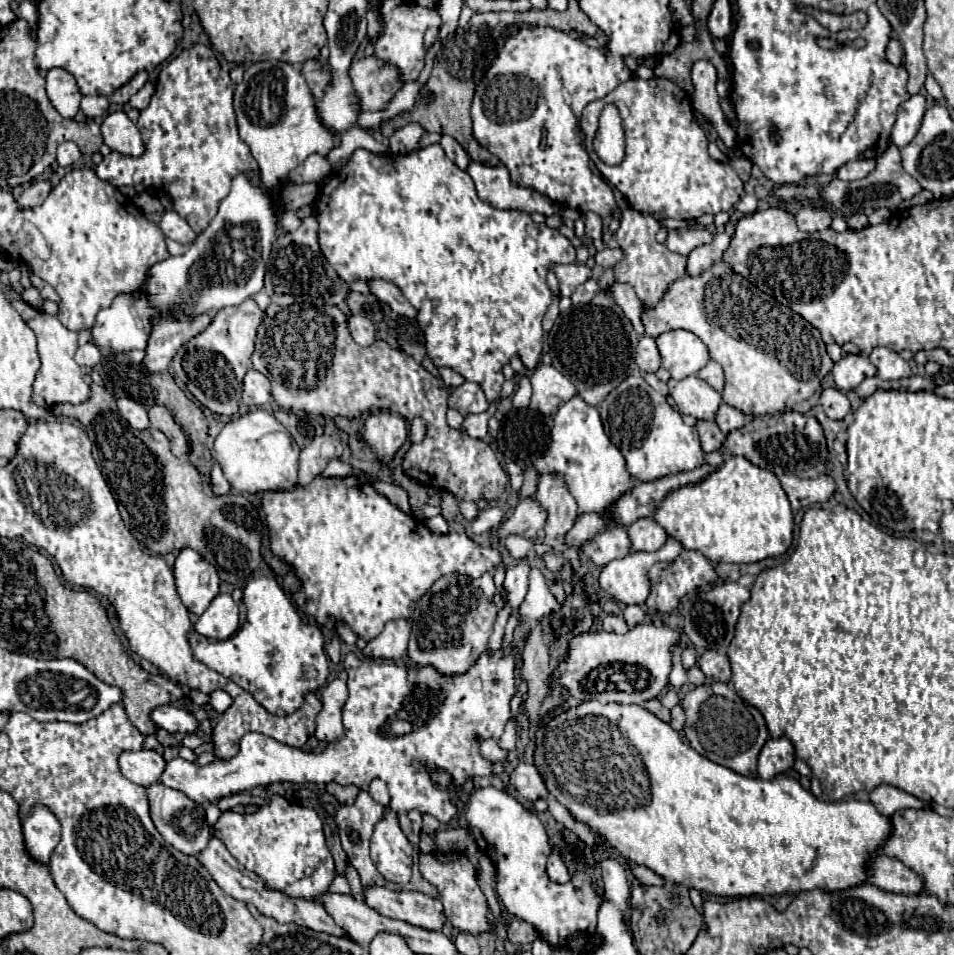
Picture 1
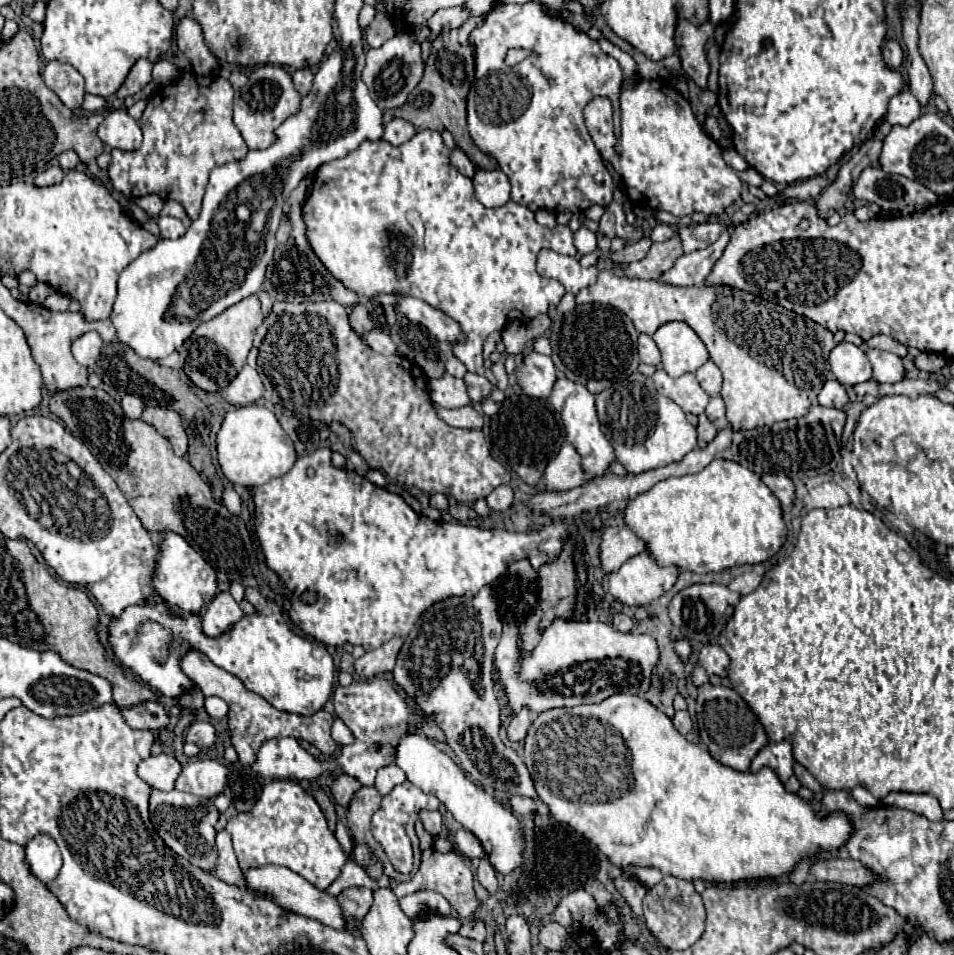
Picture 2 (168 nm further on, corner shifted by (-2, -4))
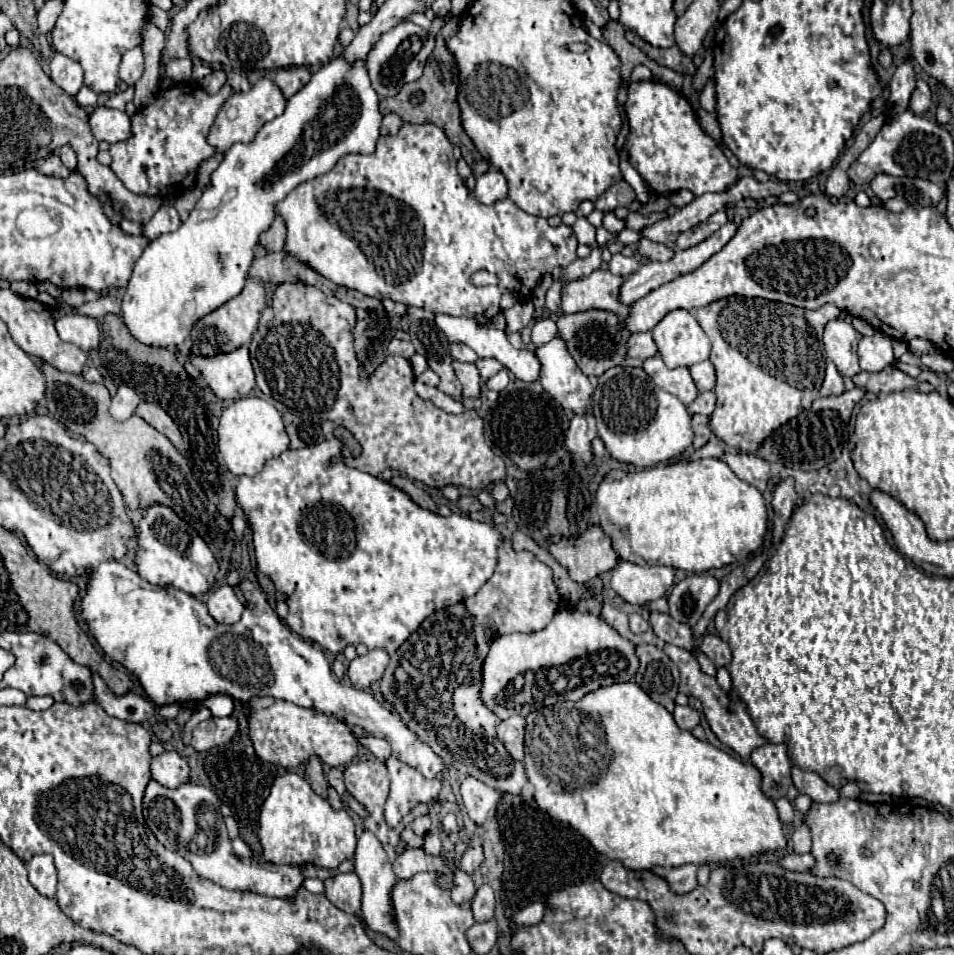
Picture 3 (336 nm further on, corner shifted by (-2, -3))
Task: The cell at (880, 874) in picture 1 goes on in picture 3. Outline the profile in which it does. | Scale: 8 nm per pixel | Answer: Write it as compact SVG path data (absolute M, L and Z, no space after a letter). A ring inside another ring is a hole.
M789 854L789 856L783 856L779 864L785 866L787 870L811 872L811 868L815 868L815 858L811 854Z

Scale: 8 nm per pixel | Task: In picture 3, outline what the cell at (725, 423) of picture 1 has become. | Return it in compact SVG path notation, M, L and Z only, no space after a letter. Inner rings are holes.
M699 392L699 396L695 398L695 402L691 406L687 406L689 414L705 414L705 416L711 416L713 410L715 410L715 392Z

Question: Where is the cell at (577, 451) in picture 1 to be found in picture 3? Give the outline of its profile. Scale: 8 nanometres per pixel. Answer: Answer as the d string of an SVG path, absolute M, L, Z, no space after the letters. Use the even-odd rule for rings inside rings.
M553 338L551 342L547 342L545 346L537 348L535 354L539 356L539 362L543 364L543 376L541 376L541 386L547 390L547 394L559 404L563 406L563 410L577 414L577 416L585 416L591 412L591 396L593 396L593 386L589 382L587 376L583 376L583 372L579 372L579 368L575 368L575 362L571 360L571 356L567 356L567 348L563 344L563 340Z

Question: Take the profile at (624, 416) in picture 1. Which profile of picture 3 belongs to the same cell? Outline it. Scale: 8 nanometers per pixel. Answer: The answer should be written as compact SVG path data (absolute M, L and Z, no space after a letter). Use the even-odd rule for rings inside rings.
M623 366L605 372L593 394L593 416L607 452L615 460L637 468L675 460L693 442L691 416L687 414L683 402L677 396L657 388L643 368Z

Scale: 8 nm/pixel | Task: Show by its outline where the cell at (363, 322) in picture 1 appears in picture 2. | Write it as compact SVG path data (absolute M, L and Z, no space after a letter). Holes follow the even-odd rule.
M371 331L365 335L365 343L375 351L375 353L385 353L385 355L393 355L397 351L395 343L391 341L391 337L383 331Z

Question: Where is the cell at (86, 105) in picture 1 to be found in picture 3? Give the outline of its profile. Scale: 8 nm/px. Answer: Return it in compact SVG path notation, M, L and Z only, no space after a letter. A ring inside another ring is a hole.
M83 86L83 88L79 90L79 94L75 96L75 100L77 100L77 104L83 106L83 108L93 108L93 106L97 106L97 94L95 94L91 88L87 88L87 86Z

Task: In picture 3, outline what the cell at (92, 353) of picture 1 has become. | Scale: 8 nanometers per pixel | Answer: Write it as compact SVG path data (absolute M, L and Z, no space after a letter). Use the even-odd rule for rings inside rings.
M63 316L57 324L59 338L63 342L79 346L83 352L89 352L99 346L101 338L101 328L93 318L87 316Z

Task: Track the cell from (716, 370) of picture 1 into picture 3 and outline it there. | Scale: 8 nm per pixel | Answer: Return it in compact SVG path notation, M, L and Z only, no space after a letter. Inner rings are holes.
M709 360L699 362L699 364L693 364L689 368L689 372L691 372L691 376L693 376L699 392L705 392L705 390L713 390L715 388L715 380L717 380L715 378L715 368L713 368L713 364Z

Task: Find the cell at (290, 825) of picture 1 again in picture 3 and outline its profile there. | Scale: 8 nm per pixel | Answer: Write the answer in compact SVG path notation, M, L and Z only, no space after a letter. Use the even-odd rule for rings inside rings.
M295 772L275 778L269 798L261 808L257 838L261 842L261 856L265 862L289 866L313 864L327 870L335 870L343 860L351 858L357 844L353 818L345 810L335 812L329 802L317 796L309 782Z

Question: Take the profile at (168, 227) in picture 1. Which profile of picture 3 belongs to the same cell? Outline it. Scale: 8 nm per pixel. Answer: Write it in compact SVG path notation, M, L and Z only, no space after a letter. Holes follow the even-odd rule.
M161 206L155 216L147 222L143 234L149 238L149 240L155 240L163 234L169 234L169 232L175 232L177 228L181 226L179 222L179 214L173 206Z

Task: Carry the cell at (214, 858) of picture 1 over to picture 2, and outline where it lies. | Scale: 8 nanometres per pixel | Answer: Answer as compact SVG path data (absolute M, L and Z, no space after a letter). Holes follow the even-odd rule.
M227 831L217 833L217 849L219 849L219 859L217 859L215 877L229 883L229 885L247 887L243 877L241 877L241 869L237 865L237 859L235 859L235 851L233 851L233 845L231 845L231 835Z

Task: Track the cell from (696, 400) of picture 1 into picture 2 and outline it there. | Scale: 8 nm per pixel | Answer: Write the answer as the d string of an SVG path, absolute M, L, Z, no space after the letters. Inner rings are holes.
M657 369L653 373L653 383L657 393L673 399L685 413L701 415L709 403L709 395L701 389L693 373L685 373L673 379L663 369Z

